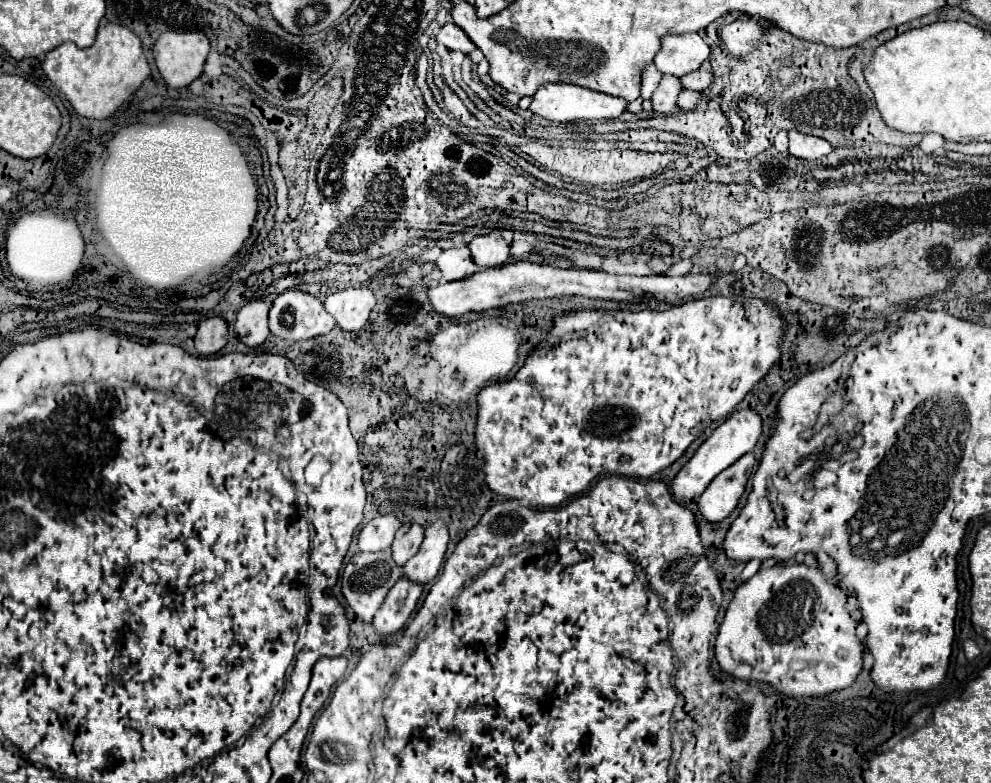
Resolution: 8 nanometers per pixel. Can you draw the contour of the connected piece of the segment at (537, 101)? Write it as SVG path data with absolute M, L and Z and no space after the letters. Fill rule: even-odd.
M546 83L540 85L538 91L532 95L532 103L528 111L540 115L554 123L570 123L570 121L588 121L588 119L616 119L624 113L626 101L618 97L608 97L604 93L596 93L592 89L572 85L572 83Z

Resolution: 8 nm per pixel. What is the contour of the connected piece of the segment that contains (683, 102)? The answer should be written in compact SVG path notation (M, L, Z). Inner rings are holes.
M682 89L680 95L678 95L676 105L678 105L680 109L684 109L684 111L690 111L690 109L694 109L694 107L698 105L700 99L702 99L700 93L696 93L696 91L688 91L688 89Z

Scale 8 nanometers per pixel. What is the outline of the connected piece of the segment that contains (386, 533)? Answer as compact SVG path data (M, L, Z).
M378 515L368 521L358 533L360 551L384 551L390 549L392 537L396 529L400 529L400 521L394 515Z

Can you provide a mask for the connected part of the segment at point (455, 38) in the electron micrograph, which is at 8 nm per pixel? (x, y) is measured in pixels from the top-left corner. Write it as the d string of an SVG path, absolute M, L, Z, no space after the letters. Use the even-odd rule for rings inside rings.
M446 23L440 27L440 31L436 33L436 41L444 47L448 47L450 51L462 51L462 53L470 53L472 49L476 49L472 45L472 41L468 41L468 35L452 23Z

